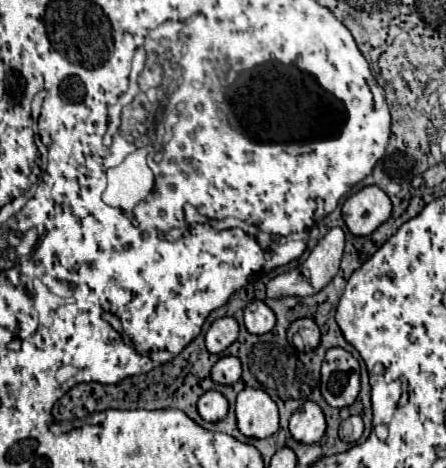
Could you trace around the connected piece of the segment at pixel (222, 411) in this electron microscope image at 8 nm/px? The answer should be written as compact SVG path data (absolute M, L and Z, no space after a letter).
M211 390L211 392L205 392L201 398L199 398L199 404L197 404L197 412L199 416L205 420L205 422L219 422L227 416L227 402L225 402L225 396L217 390Z

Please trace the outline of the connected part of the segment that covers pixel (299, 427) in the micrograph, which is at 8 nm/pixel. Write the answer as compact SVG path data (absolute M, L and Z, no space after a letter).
M305 402L289 420L291 436L301 444L315 444L325 434L325 416L315 402Z

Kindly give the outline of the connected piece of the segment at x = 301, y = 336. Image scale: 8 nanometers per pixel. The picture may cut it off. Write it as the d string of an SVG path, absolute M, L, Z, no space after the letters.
M301 318L293 322L293 326L289 326L289 340L299 352L313 352L319 346L321 334L313 320Z

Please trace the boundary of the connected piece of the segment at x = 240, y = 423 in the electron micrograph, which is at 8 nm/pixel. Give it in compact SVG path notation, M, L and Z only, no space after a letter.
M245 388L235 404L237 428L247 438L269 438L279 430L277 404L263 392Z

